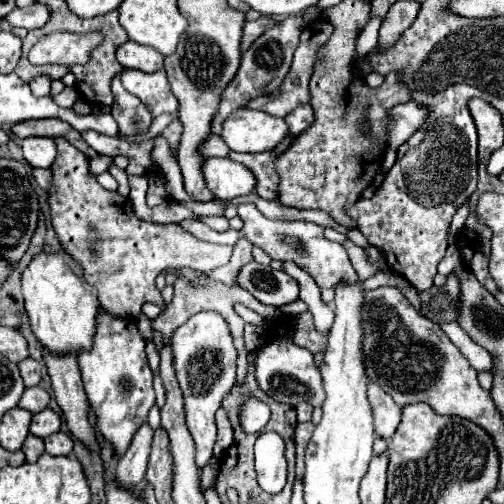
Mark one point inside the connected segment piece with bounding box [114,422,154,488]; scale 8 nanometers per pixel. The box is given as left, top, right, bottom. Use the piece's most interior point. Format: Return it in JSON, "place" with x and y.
{"place":[130,469]}

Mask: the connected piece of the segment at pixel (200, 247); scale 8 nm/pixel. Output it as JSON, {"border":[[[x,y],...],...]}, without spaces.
{"border":[[[54,138],[54,142],[58,148],[58,154],[56,154],[54,164],[50,166],[52,182],[50,182],[50,190],[48,190],[52,226],[62,242],[62,248],[82,264],[86,282],[98,290],[98,302],[100,302],[100,306],[108,308],[108,312],[116,312],[116,316],[136,318],[138,310],[142,310],[142,304],[146,304],[146,302],[164,306],[160,290],[156,288],[156,282],[154,282],[156,276],[164,268],[192,268],[198,272],[210,272],[214,268],[224,266],[230,260],[232,246],[200,242],[192,234],[184,232],[178,224],[164,226],[164,224],[140,220],[134,214],[128,198],[124,198],[118,192],[110,192],[98,184],[96,176],[90,172],[88,158],[80,150],[76,150],[64,138]]]}

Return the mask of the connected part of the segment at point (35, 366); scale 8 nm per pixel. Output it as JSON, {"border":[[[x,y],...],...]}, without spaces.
{"border":[[[26,358],[18,364],[22,380],[26,386],[38,386],[42,380],[42,362],[36,362],[34,358]]]}

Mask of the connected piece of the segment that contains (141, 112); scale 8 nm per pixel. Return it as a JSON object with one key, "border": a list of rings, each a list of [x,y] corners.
{"border":[[[120,76],[112,78],[112,94],[114,94],[114,104],[112,104],[112,116],[118,122],[118,128],[122,134],[136,134],[148,130],[152,122],[152,114],[144,104],[132,96],[130,92],[124,90]]]}

